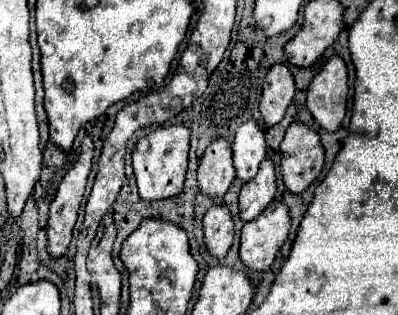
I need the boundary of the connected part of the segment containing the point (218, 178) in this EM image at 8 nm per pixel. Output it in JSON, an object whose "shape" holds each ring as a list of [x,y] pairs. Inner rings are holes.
{"shape":[[[215,139],[203,153],[199,167],[199,189],[201,193],[221,199],[231,183],[235,181],[235,167],[233,167],[233,151],[227,139]]]}

